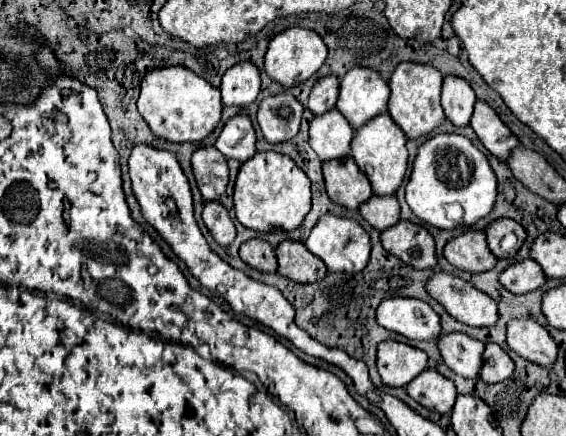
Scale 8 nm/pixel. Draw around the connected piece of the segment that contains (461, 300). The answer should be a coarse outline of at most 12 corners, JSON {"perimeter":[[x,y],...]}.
{"perimeter":[[435,271],[427,291],[453,319],[493,327],[497,303],[461,277]]}

